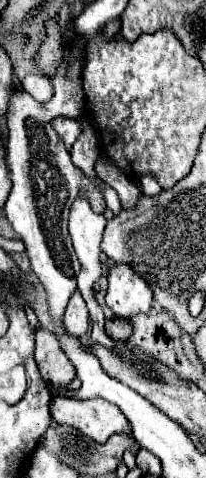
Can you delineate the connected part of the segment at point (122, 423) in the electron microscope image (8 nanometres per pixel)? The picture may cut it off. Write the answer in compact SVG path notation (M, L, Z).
M54 397L50 411L58 423L74 421L74 427L96 443L106 443L112 433L124 433L128 429L128 419L118 411L118 407L102 399L76 401Z

